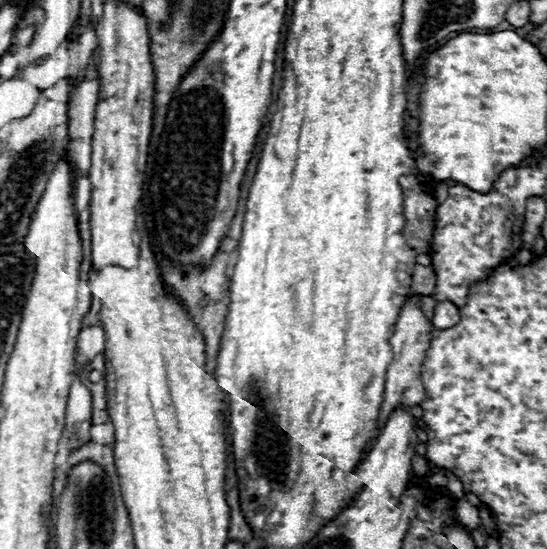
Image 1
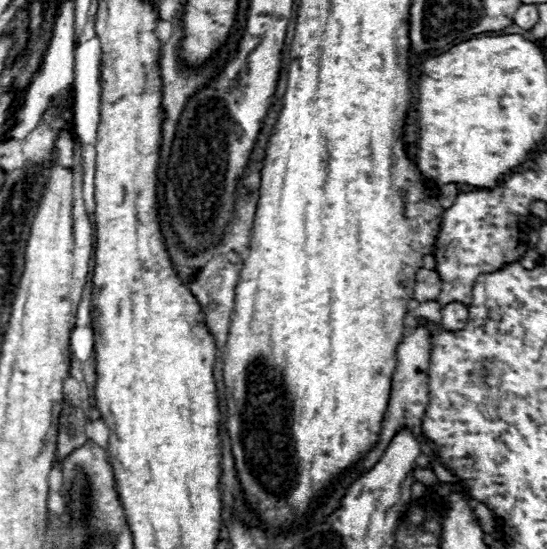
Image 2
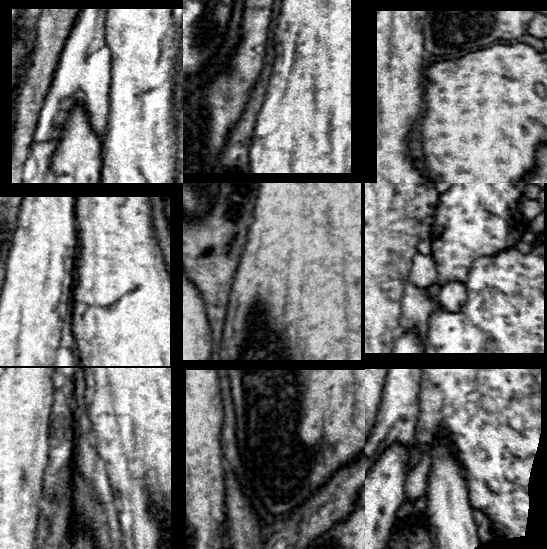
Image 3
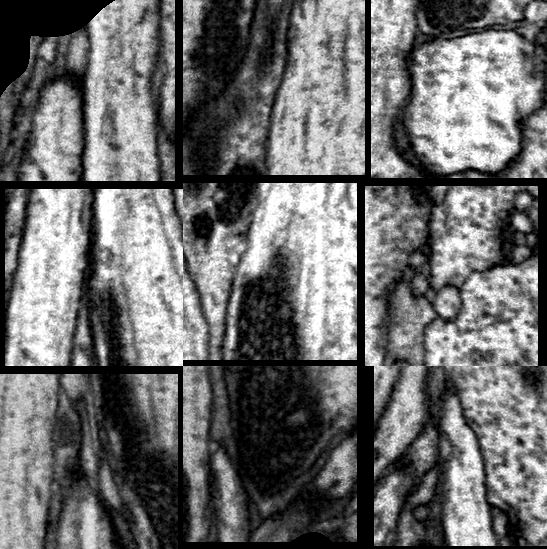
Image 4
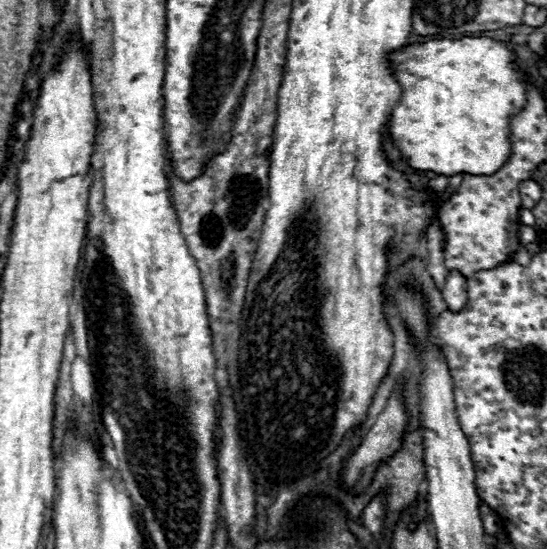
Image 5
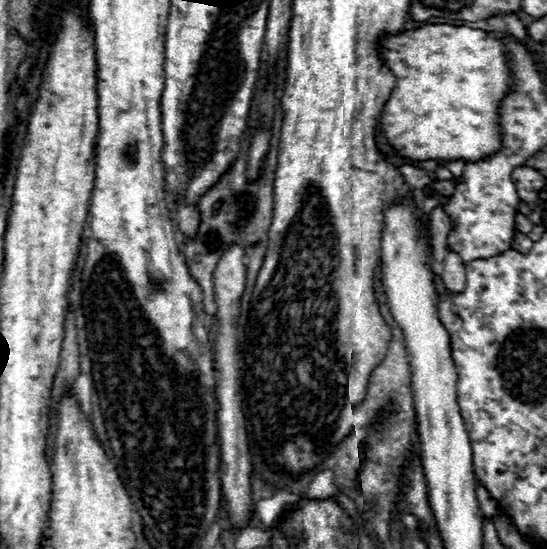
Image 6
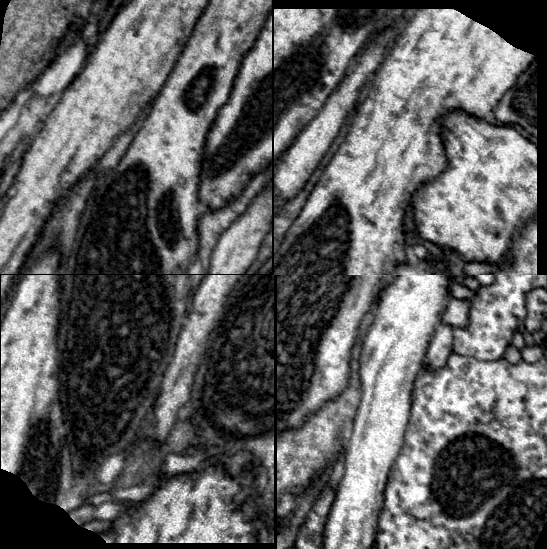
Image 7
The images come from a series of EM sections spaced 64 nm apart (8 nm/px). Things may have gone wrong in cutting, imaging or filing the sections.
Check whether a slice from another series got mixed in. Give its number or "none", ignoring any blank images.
none

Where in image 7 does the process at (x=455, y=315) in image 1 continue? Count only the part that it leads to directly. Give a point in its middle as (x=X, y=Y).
(x=440, y=348)

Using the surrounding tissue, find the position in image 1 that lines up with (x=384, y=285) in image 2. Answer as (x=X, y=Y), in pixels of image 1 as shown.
(x=377, y=279)

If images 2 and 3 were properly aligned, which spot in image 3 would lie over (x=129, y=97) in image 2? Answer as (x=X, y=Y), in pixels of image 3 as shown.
(x=141, y=105)

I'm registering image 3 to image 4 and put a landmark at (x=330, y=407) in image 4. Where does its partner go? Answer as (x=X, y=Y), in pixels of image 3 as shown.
(x=342, y=419)

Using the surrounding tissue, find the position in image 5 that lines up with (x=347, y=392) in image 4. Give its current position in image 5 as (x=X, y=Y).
(x=356, y=400)

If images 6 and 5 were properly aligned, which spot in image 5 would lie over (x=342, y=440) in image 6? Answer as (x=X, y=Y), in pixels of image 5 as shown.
(x=341, y=429)

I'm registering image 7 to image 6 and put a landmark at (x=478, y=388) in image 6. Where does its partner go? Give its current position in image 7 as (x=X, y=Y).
(x=411, y=473)

